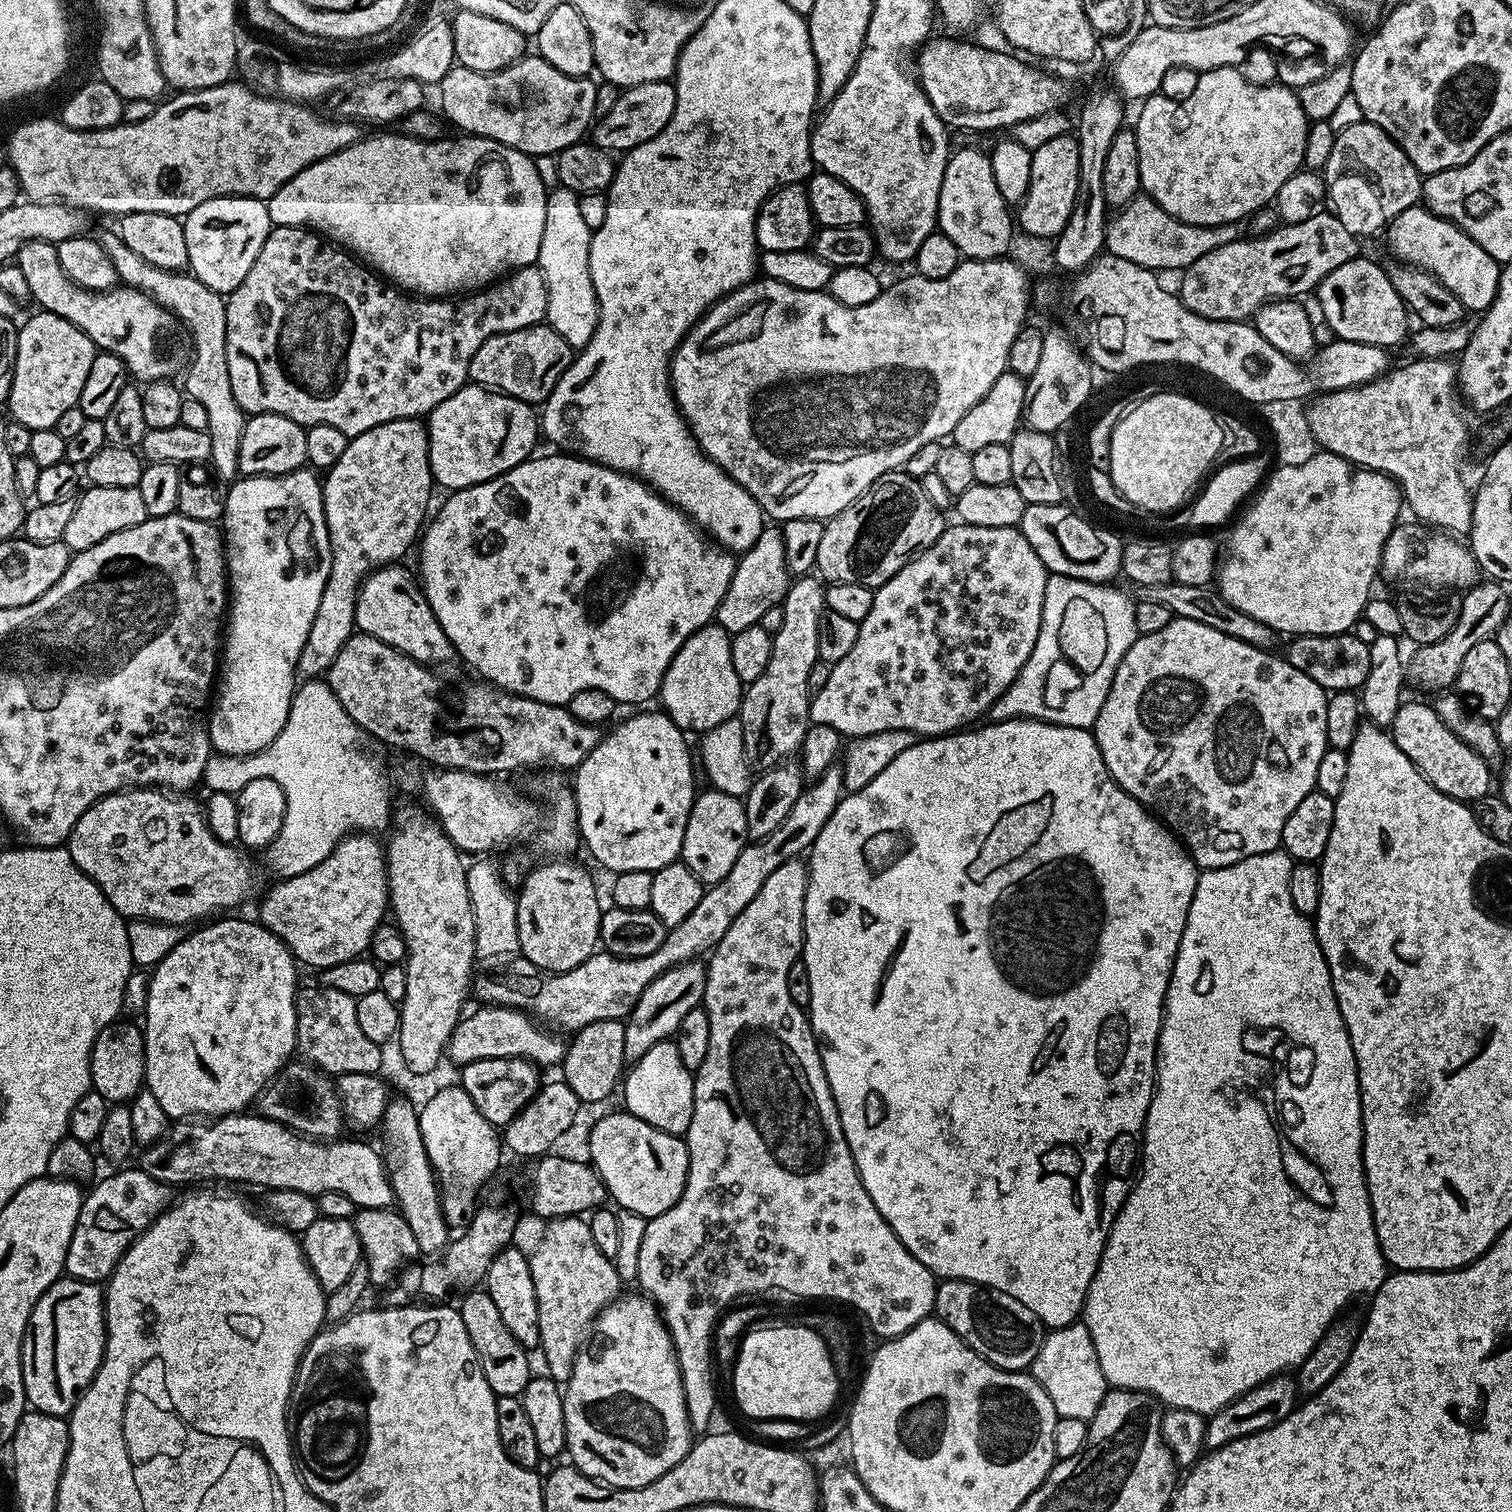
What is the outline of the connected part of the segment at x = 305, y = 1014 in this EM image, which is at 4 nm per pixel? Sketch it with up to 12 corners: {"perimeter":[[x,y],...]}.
{"perimeter":[[296,994],[296,1052],[339,1078],[377,1075],[381,1045],[358,1026],[357,997]]}

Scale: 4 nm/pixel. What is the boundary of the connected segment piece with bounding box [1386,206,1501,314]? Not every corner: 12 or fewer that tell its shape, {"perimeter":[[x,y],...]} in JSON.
{"perimeter":[[1429,208],[1386,229],[1397,261],[1454,290],[1469,313],[1496,297],[1501,265]]}

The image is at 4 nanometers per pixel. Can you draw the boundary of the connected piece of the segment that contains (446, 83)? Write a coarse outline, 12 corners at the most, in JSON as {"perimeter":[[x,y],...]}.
{"perimeter":[[525,54],[454,66],[443,119],[533,158],[579,144],[591,79]]}

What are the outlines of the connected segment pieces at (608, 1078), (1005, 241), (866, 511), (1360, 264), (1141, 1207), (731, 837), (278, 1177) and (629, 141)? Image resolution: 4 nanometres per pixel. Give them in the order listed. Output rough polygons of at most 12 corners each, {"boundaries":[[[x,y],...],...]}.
{"boundaries":[[[599,1020],[567,1041],[562,1080],[601,1101],[626,1072],[624,1020]],[[980,148],[949,155],[939,231],[969,260],[1009,255],[1014,212]],[[882,474],[825,523],[815,571],[875,590],[946,521],[917,477]],[[1364,254],[1315,296],[1333,337],[1392,350],[1408,305]],[[1287,852],[1196,877],[1142,1167],[1030,1374],[1216,1412],[1382,1286]],[[701,791],[680,860],[722,882],[748,840],[739,796]],[[265,1116],[181,1119],[138,1167],[212,1180],[346,1194],[393,1207],[360,1140],[301,1136]],[[676,85],[623,89],[591,143],[623,154],[674,118]]]}

